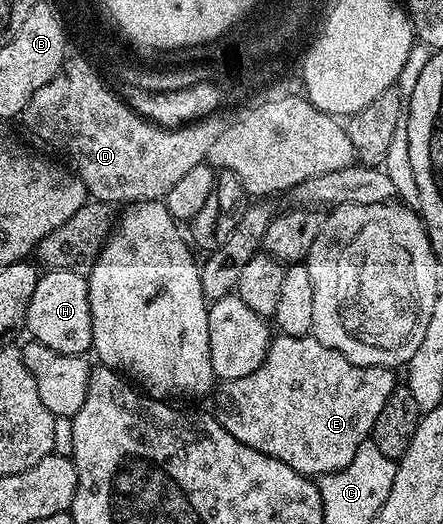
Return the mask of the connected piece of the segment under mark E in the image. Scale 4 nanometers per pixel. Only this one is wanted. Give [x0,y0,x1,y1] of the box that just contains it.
[212,335,396,479]

